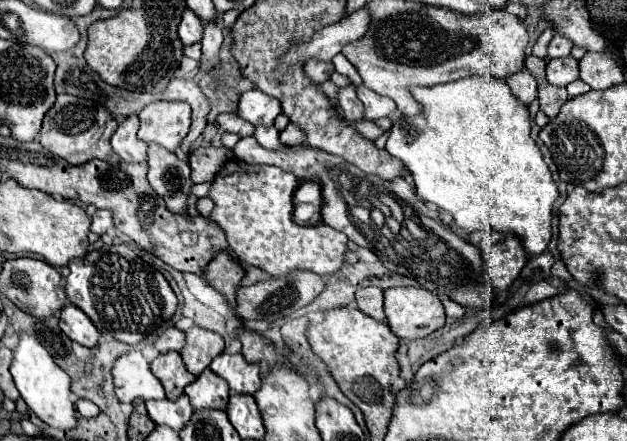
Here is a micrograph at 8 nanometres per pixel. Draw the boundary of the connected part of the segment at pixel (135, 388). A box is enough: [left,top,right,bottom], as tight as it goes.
[114,353,164,403]

